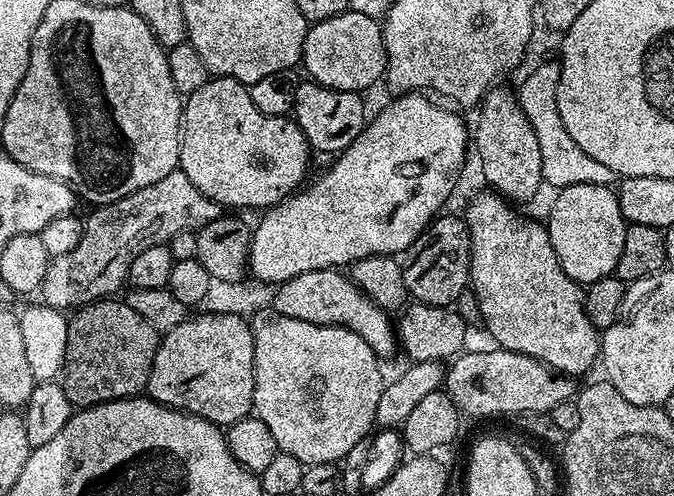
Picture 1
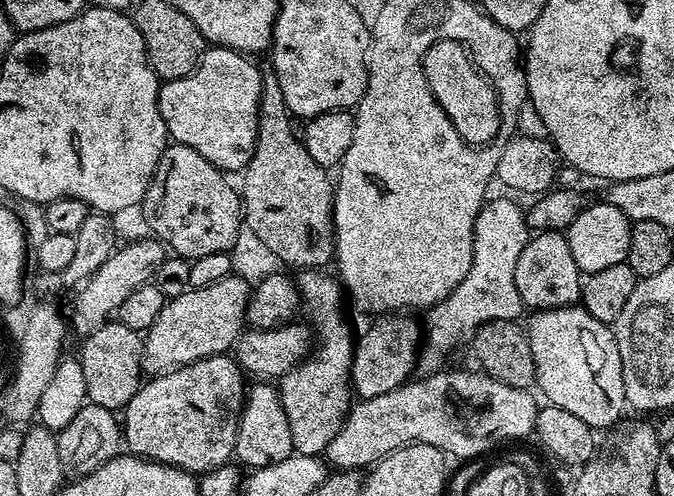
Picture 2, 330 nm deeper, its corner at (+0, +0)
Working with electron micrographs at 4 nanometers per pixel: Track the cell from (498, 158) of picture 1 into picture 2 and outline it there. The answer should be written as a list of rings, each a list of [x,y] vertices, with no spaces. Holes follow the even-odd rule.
[[[536,232],[529,235],[514,269],[514,281],[525,309],[566,308],[575,305],[580,298],[582,273],[578,262],[574,262],[574,254],[570,254],[567,235],[564,232]]]

